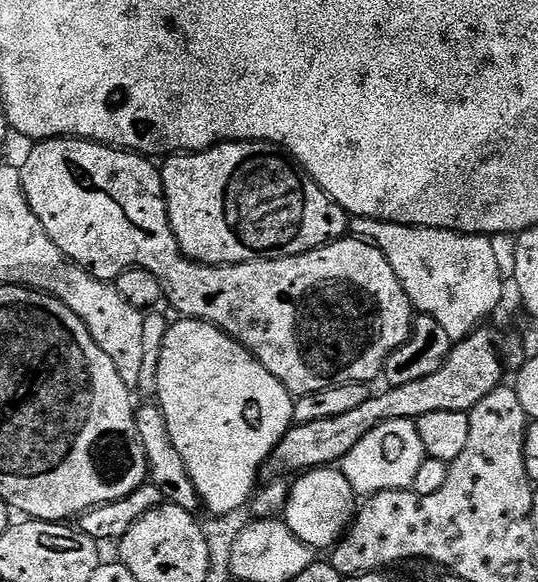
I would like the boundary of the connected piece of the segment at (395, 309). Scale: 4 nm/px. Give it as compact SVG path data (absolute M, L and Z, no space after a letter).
M61 138L59 140L41 140L33 143L25 158L24 164L19 165L22 178L22 190L26 194L26 202L30 210L34 210L34 218L42 222L42 230L62 250L67 260L73 260L79 268L86 270L94 278L115 281L117 276L127 268L145 268L158 278L164 291L163 299L169 300L180 311L184 318L195 318L213 324L220 328L227 336L232 336L245 350L256 358L259 364L266 366L282 386L292 393L293 397L305 396L314 390L326 390L335 384L362 384L372 382L384 370L384 363L390 353L398 348L410 336L414 309L406 290L402 290L402 282L398 282L398 274L394 274L394 266L386 262L386 254L375 248L373 244L359 238L345 238L336 240L332 244L324 244L304 252L300 256L284 256L281 260L252 260L248 264L197 264L195 260L187 260L181 253L178 242L174 238L171 226L168 225L168 211L164 205L164 187L160 181L160 168L149 157L141 156L138 152L130 152L123 148L109 148L106 144L97 144L94 140L78 140L75 138Z

